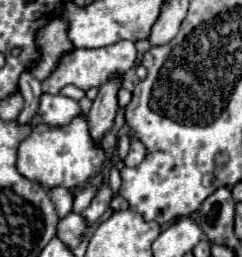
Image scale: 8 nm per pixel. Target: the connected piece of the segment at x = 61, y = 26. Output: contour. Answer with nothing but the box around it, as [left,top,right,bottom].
[30,19,72,81]

